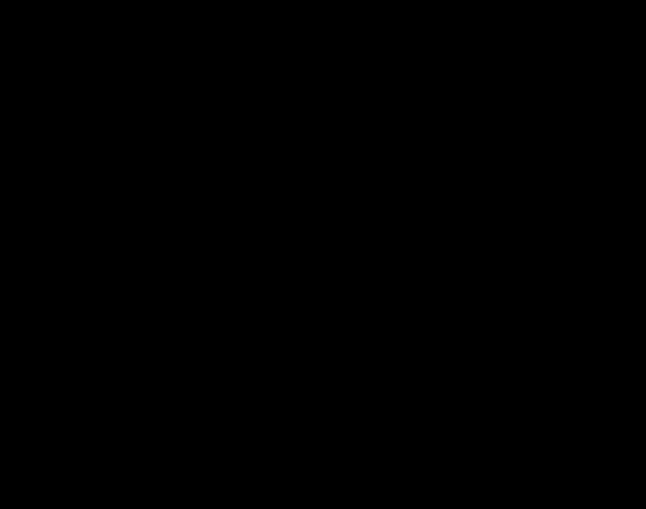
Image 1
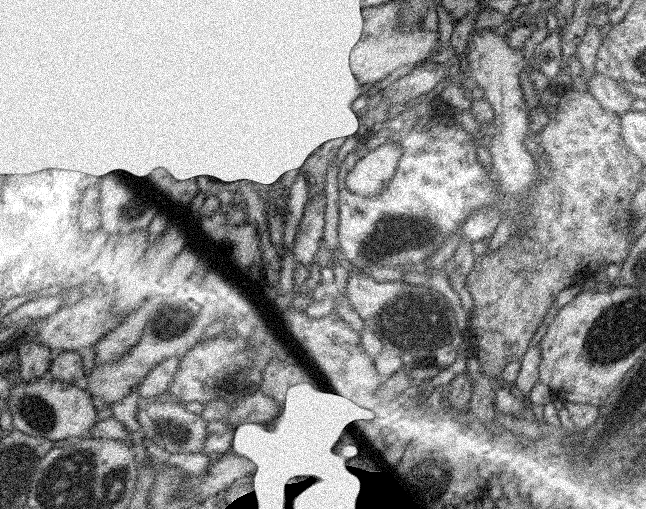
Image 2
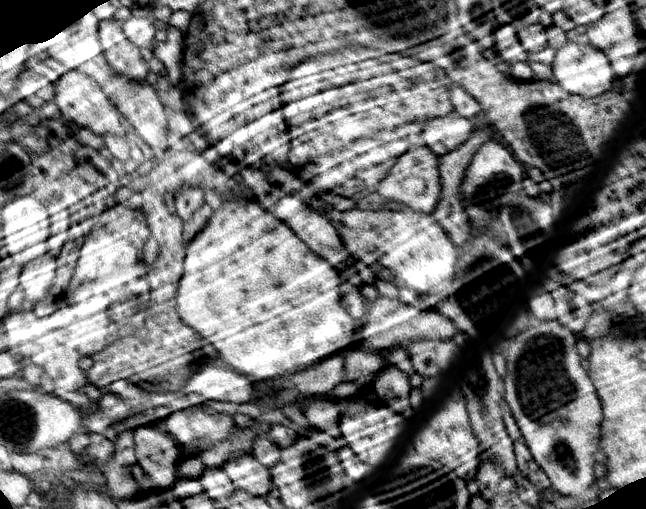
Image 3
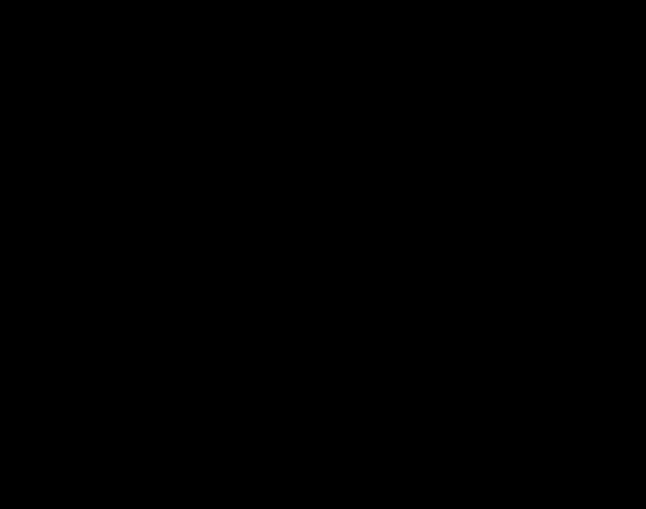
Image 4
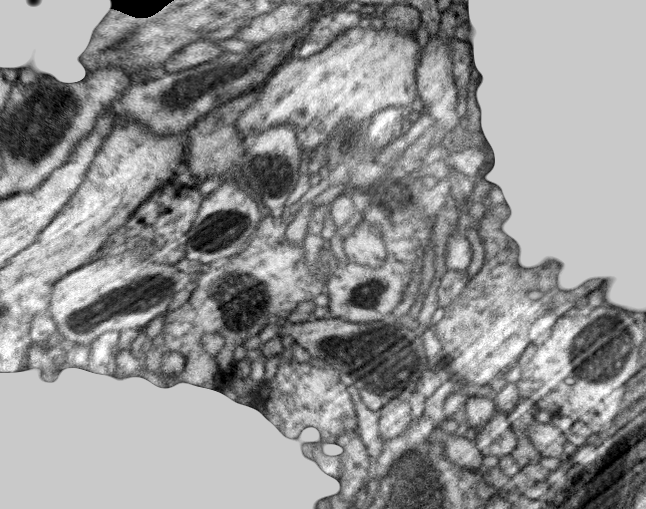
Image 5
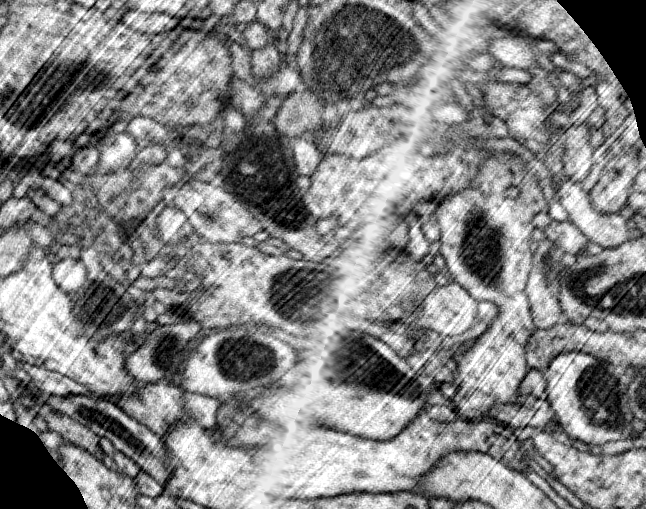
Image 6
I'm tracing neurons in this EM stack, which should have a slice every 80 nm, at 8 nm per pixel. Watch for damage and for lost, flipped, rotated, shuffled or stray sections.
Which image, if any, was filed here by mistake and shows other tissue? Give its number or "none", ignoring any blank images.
3

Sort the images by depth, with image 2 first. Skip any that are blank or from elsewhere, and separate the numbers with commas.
2, 5, 6

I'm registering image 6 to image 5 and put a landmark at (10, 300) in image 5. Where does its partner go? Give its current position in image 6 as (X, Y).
(433, 462)

